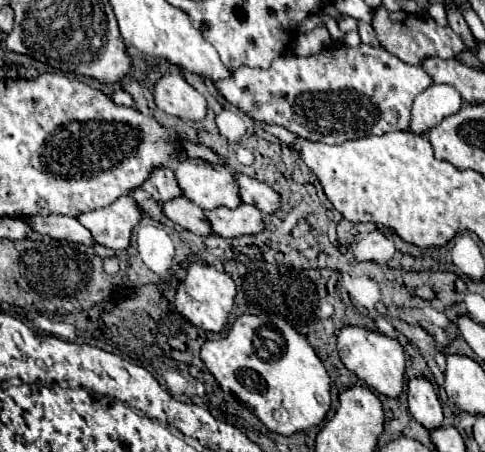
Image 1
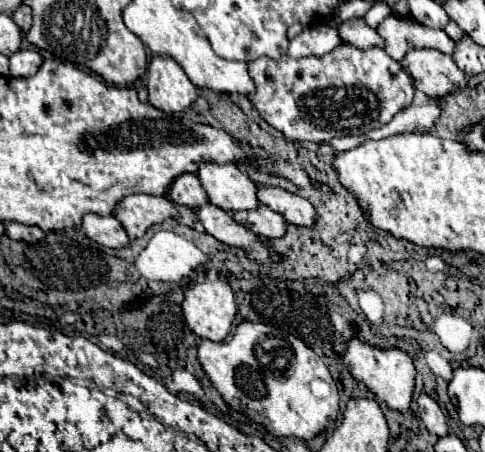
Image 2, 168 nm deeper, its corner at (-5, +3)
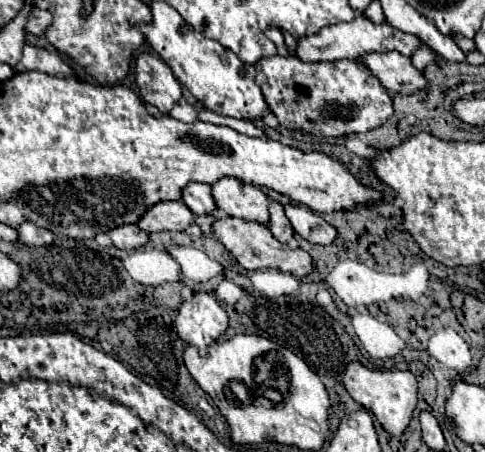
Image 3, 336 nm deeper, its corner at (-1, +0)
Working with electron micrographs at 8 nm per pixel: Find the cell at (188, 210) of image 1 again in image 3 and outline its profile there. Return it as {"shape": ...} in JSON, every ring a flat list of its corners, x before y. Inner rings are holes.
{"shape":[[226,216,226,218,216,220,212,224,212,230,214,230,214,236,224,244,224,248,230,250,232,256,238,260,238,264,242,268,246,268,246,270,270,270,270,268,276,268,276,270,288,272,288,274,298,276,298,278,310,274,310,270,312,270,312,264,310,264,312,260,310,260,308,252,304,252,300,248,290,250,286,244,278,242,264,224]]}

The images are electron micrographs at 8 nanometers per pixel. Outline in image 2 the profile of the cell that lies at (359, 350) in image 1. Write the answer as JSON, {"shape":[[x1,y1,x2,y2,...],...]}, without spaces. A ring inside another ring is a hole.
{"shape":[[350,341,346,355,344,355,344,365,348,365,348,371,352,373,354,379,362,381,368,391,372,391,378,399,382,399,388,409,406,413,410,409,410,401,412,401,412,393,414,393,414,377,416,377,416,369,412,359,400,351,400,349,376,349,364,341]]}

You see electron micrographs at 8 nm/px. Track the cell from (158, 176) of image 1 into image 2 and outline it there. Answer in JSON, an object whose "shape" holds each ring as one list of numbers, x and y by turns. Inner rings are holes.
{"shape":[[186,173,186,175,176,177,172,181,172,185,170,185,168,197,174,203,186,205,186,207,192,207,192,209,198,209,204,203,208,203,206,191,202,189,202,183,198,181,198,175,192,175,192,173]]}

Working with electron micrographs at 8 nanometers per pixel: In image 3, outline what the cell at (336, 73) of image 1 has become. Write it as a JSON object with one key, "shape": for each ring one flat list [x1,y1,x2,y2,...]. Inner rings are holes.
{"shape":[[274,56,258,60,254,68,256,84,262,88,270,112,290,132,324,138,362,134,382,126,394,112,392,94,362,60,302,62,296,56]]}

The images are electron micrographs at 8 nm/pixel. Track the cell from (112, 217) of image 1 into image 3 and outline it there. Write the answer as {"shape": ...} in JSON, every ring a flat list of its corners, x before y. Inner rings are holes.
{"shape":[[158,202,152,208,148,208,136,226,150,234,150,232,162,232,162,230,186,230,194,222,194,214,180,202]]}

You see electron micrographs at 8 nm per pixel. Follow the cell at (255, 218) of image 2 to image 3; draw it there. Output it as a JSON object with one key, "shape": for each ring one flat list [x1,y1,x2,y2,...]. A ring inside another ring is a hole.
{"shape":[[270,202,268,210,270,210,270,220,266,226,270,228,270,232,276,240,286,242,294,234,294,230,292,230,292,226,284,214,284,206,280,202]]}

